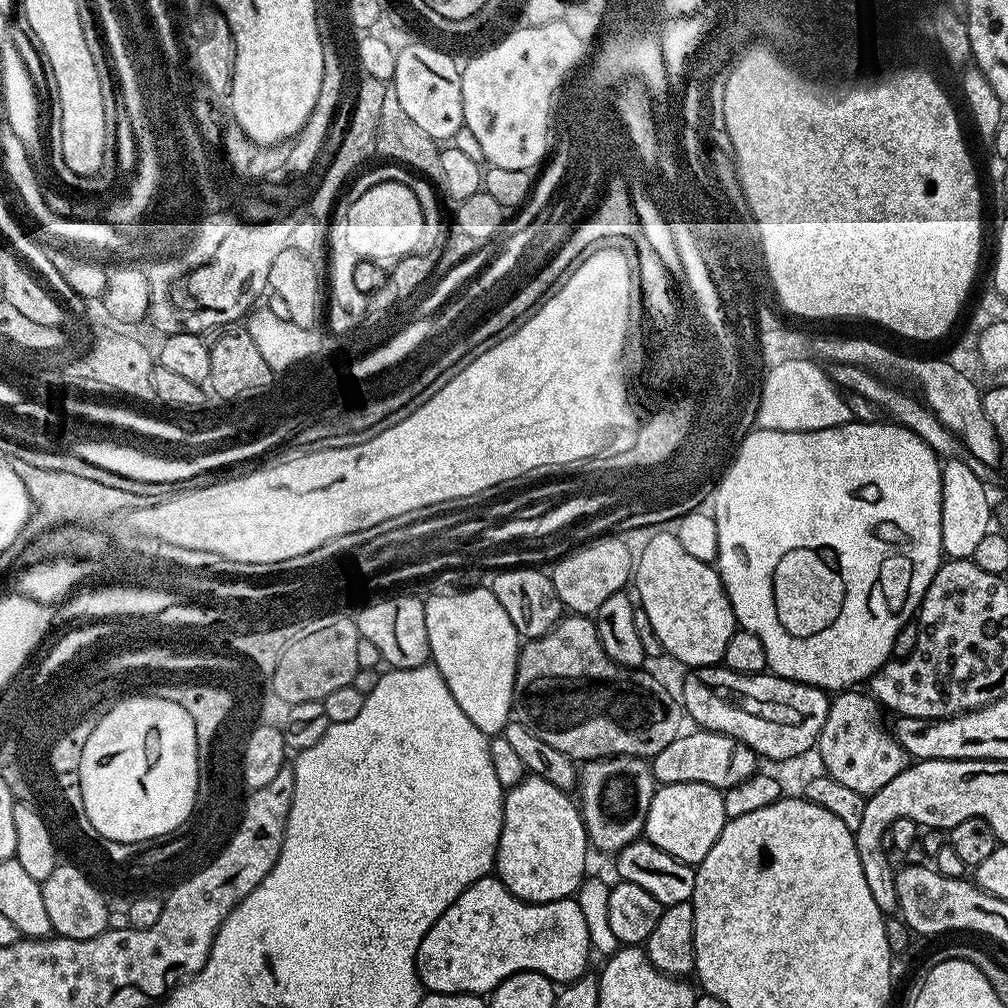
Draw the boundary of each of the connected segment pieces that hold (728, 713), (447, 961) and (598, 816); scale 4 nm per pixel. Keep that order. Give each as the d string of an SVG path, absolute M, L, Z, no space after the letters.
M723 666L692 668L684 680L682 708L697 729L721 732L773 762L817 747L830 696L823 688L799 684L775 674L747 676Z
M492 874L474 882L430 926L422 938L416 955L416 972L421 985L428 992L466 992L490 994L501 980L519 972L540 972L557 985L564 986L579 980L589 971L588 952L590 941L586 930L586 918L580 916L580 905L573 899L555 900L533 906L522 898L510 894L506 886Z
M604 756L600 760L589 760L579 769L578 772L578 807L581 816L584 817L584 828L588 832L588 842L593 849L596 848L600 852L612 852L611 854L619 854L622 849L626 847L630 842L641 839L644 823L646 822L646 814L650 810L650 802L654 798L658 785L654 774L652 773L651 763L645 757L642 756Z

